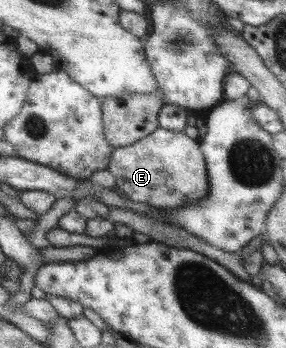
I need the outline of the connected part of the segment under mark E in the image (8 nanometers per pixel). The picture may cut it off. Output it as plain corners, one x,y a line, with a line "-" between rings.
157,127
155,131
125,147
113,148
109,156
107,171
115,177
115,189
133,201
147,203
155,208
177,208
199,202
207,194
207,167
197,139
189,138
185,132

